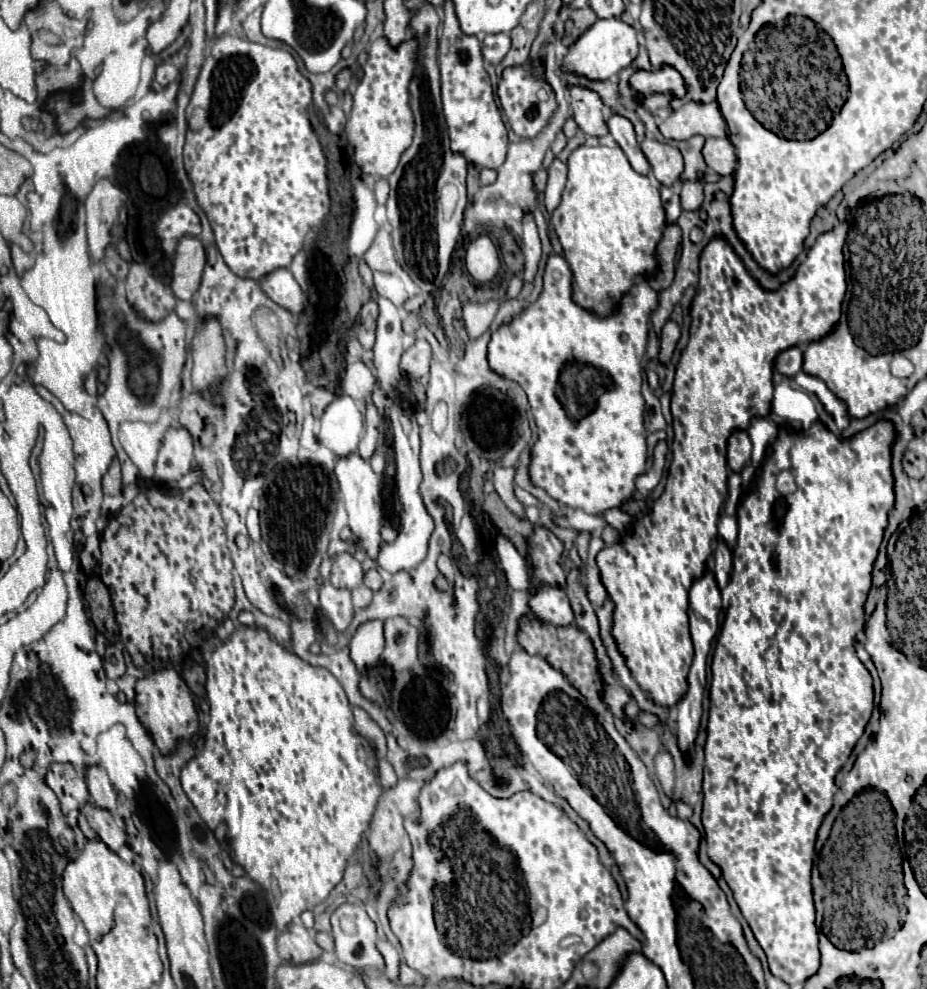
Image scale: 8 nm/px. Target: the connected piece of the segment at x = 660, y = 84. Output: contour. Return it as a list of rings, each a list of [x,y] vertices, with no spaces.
[[[663,65],[661,69],[655,69],[655,71],[639,69],[631,75],[629,85],[633,91],[641,95],[667,93],[673,97],[685,97],[687,93],[681,73],[677,73],[677,69],[673,69],[671,65]]]

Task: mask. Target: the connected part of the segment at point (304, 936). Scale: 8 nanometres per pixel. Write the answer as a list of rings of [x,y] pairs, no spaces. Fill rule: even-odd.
[[[291,921],[287,929],[277,935],[277,953],[285,963],[307,963],[319,959],[321,947],[299,921]]]

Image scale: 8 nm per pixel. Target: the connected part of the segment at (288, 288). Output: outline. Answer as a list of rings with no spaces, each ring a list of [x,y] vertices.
[[[275,269],[273,273],[267,273],[265,277],[261,277],[259,285],[271,301],[279,303],[281,307],[285,307],[293,313],[301,313],[301,309],[305,305],[303,293],[289,269]]]

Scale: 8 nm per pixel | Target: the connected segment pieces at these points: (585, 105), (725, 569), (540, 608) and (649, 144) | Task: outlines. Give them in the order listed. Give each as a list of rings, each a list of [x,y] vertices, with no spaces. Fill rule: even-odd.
[[[571,87],[573,119],[585,135],[603,137],[609,133],[603,119],[603,103],[595,91],[583,87]]]
[[[719,539],[719,545],[715,549],[715,577],[721,589],[727,585],[729,571],[731,571],[731,549],[723,539]]]
[[[559,587],[533,589],[529,595],[529,607],[535,617],[549,624],[565,626],[574,621],[569,599]],[[559,609],[565,609],[565,613],[559,613]]]
[[[645,139],[641,143],[641,149],[649,159],[659,183],[673,185],[679,179],[679,175],[683,173],[683,157],[677,147],[659,143],[655,139]]]

